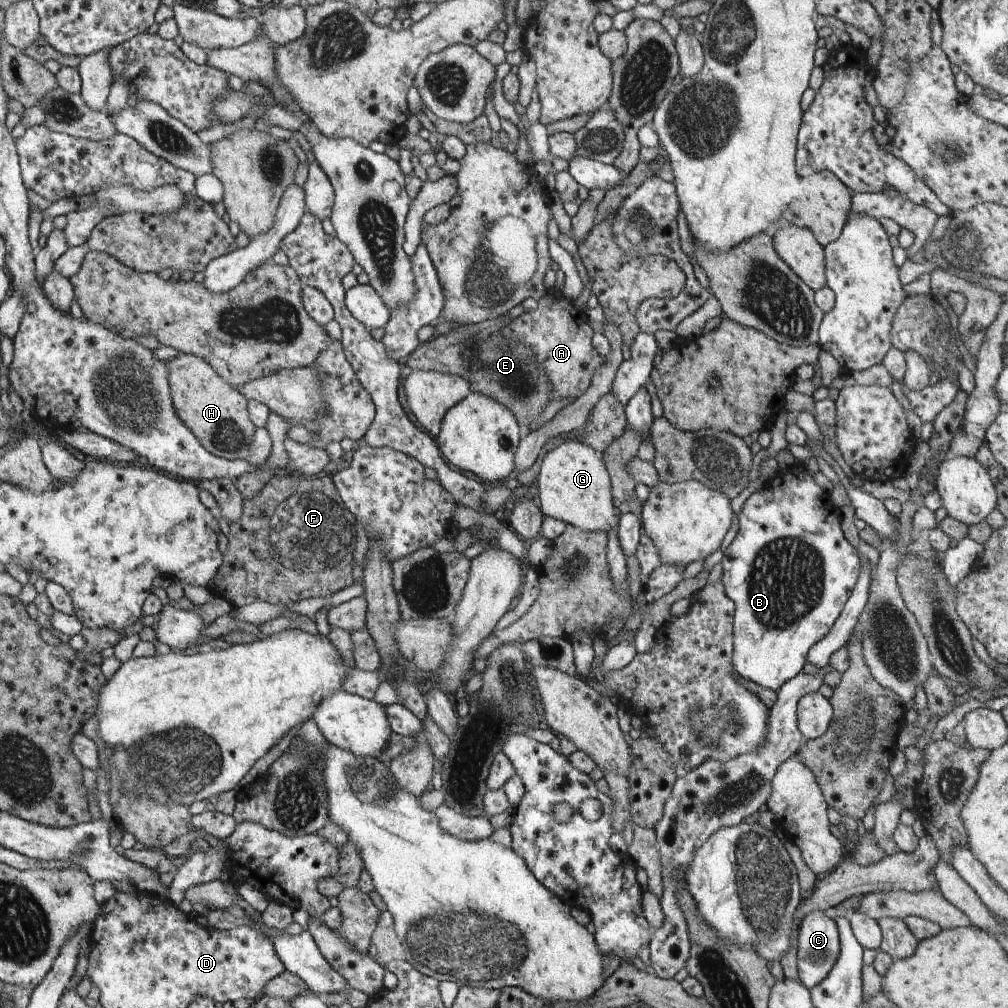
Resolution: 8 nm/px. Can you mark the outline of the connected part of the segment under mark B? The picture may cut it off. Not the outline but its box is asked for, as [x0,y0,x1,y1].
[719,464,860,692]

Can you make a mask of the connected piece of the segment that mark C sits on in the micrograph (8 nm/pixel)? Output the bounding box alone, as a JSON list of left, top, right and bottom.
[794,910,841,990]

